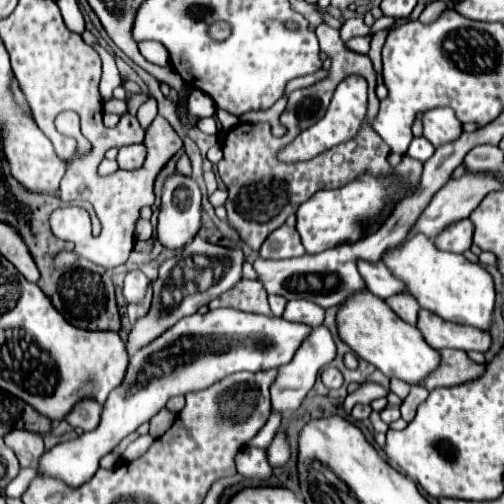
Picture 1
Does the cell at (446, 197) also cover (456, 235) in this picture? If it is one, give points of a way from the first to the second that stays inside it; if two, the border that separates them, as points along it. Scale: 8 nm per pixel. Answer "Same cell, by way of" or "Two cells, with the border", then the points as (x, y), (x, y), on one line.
Two cells, with the border (434, 241), (449, 226), (469, 218)

